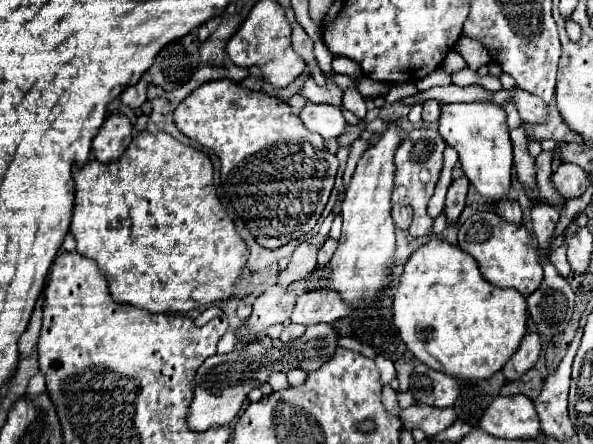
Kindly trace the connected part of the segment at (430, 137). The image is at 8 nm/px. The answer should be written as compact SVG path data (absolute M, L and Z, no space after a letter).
M415 129L411 131L403 143L399 143L399 151L395 153L395 191L391 195L393 203L409 203L415 211L413 225L409 227L411 235L423 237L431 233L431 217L427 217L427 201L433 195L433 189L437 185L439 173L443 169L443 149L447 143L443 143L441 135L433 129Z

